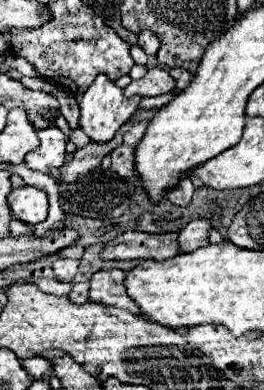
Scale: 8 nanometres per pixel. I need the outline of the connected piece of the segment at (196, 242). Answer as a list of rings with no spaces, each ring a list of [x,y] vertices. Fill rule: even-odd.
[[[194,219],[190,221],[180,233],[178,233],[178,247],[180,253],[192,253],[200,247],[208,245],[208,231],[212,225],[206,219]]]

